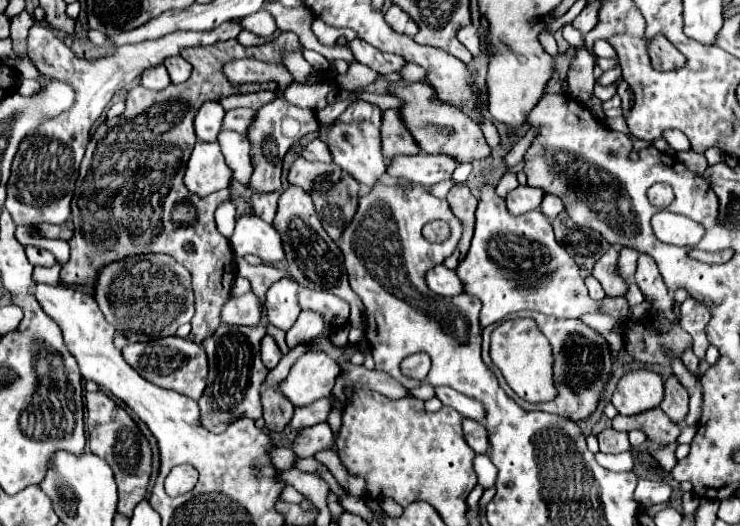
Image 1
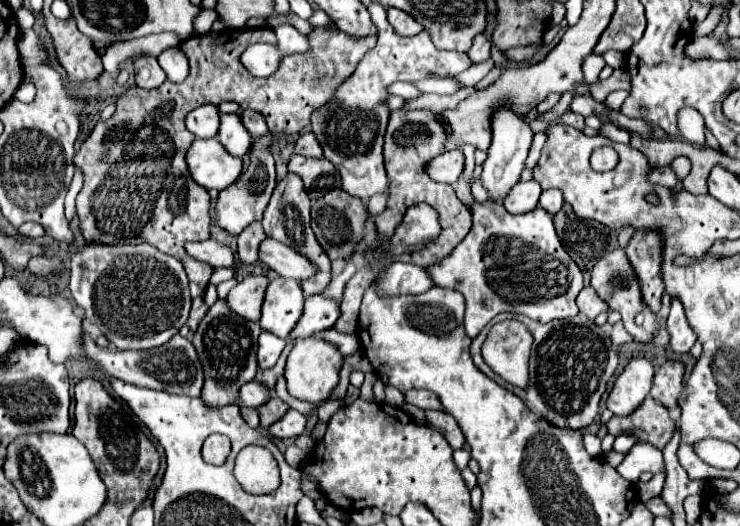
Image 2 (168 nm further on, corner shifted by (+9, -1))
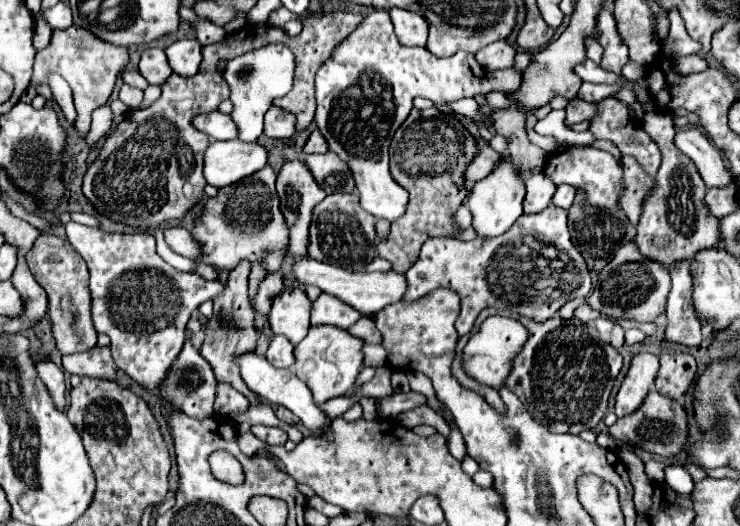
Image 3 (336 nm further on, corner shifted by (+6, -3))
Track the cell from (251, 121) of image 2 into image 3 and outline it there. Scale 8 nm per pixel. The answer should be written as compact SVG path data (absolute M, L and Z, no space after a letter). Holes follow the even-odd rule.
M272 106L264 116L264 134L268 138L290 138L294 134L294 116Z

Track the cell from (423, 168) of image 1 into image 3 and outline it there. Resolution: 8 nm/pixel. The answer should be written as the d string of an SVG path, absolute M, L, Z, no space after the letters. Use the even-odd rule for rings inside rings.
M478 140L478 152L472 158L472 162L466 166L464 170L464 180L468 184L474 184L478 180L482 180L484 176L488 176L488 172L496 166L496 162L500 160L500 154L496 154L492 148L488 148L482 140Z

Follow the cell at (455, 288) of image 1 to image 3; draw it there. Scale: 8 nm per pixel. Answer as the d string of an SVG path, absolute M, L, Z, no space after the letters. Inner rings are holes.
M310 256L294 262L292 264L292 274L296 276L296 280L302 286L314 284L322 292L340 298L342 302L346 302L352 308L356 308L360 314L368 314L368 316L374 316L382 308L400 302L404 298L406 290L408 290L406 276L404 274L396 274L394 270L388 270L388 272L372 272L372 274L368 274L368 272L350 272L350 270L340 268L340 266L332 266L332 264L326 264L326 262L318 262L318 260L310 258Z

